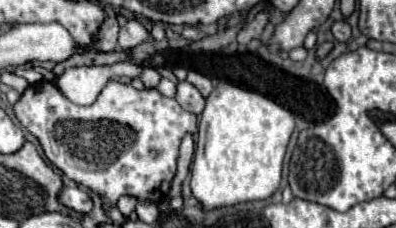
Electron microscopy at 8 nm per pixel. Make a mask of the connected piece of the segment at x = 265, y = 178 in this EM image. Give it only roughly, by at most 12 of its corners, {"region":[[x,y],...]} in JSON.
{"region":[[220,83],[190,187],[204,211],[274,195],[295,115]]}

